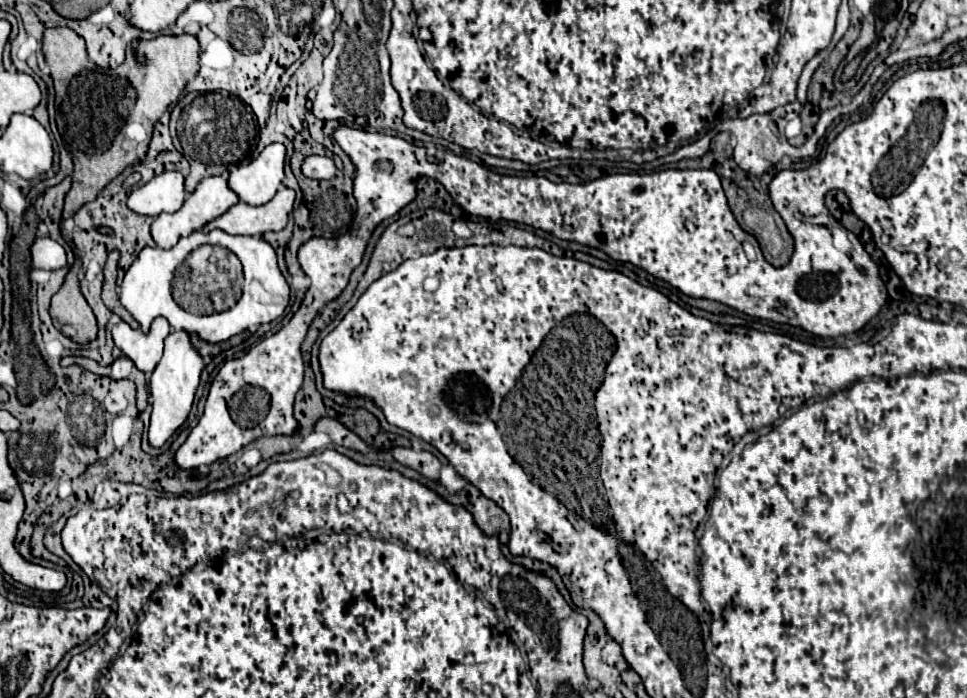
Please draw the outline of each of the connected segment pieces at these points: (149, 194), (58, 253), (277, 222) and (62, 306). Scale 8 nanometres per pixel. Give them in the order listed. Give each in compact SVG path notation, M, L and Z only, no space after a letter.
M165 171L147 185L135 187L127 207L139 215L157 217L159 213L175 213L185 201L185 177L177 171Z
M49 237L35 239L35 243L31 245L31 259L33 268L49 269L49 271L61 269L67 263L65 249Z
M281 187L277 195L259 207L237 203L221 217L213 219L203 227L203 231L211 229L223 229L231 235L263 235L267 231L281 231L287 225L289 211L293 209L295 191Z
M71 267L65 283L51 299L51 321L53 325L75 343L91 343L97 339L97 319L87 305L77 279L79 267Z

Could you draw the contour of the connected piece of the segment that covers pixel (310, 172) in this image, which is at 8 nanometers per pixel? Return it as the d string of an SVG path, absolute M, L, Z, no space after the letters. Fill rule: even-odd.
M309 155L309 157L305 157L301 171L309 179L331 179L331 177L335 177L337 167L335 167L333 159L329 159L329 157Z

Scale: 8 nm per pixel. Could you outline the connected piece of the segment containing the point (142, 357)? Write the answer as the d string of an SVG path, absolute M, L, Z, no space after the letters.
M157 317L151 325L151 331L145 335L141 331L131 329L127 323L119 323L113 327L113 341L115 345L123 351L123 355L127 355L137 369L141 369L143 373L151 373L163 353L163 341L169 335L169 323L165 317Z

